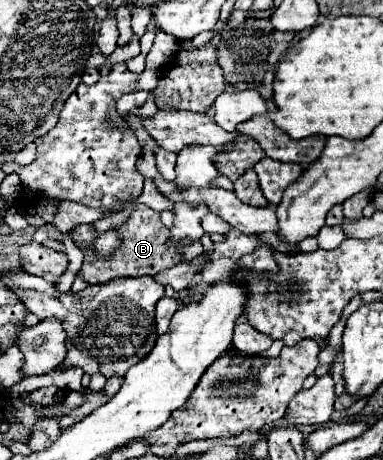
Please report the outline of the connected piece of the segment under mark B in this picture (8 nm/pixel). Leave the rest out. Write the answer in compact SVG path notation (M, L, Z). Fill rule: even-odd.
M138 205L134 209L134 213L130 215L130 219L122 227L118 227L118 233L122 235L122 247L116 251L116 255L112 255L110 259L100 259L98 255L84 259L80 273L82 273L82 279L86 283L94 285L94 283L106 283L114 277L156 275L156 273L176 265L180 261L180 255L166 245L170 231L162 225L160 213L146 207L146 205Z

